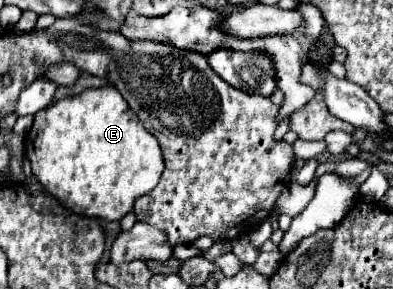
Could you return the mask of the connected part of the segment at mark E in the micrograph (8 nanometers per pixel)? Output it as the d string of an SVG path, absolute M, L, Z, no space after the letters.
M90 87L34 115L24 153L40 185L72 213L120 221L134 201L152 191L164 171L160 145L140 123L116 87Z

